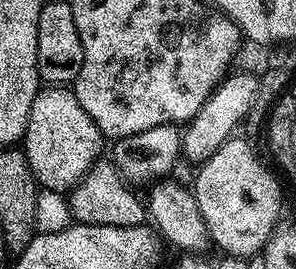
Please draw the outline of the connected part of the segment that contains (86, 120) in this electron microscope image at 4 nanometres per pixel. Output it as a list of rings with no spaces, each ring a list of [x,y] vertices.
[[[44,85],[29,108],[29,124],[23,133],[21,149],[36,183],[45,190],[70,192],[100,161],[105,139],[93,124],[89,112],[81,108],[74,89],[66,85]]]

